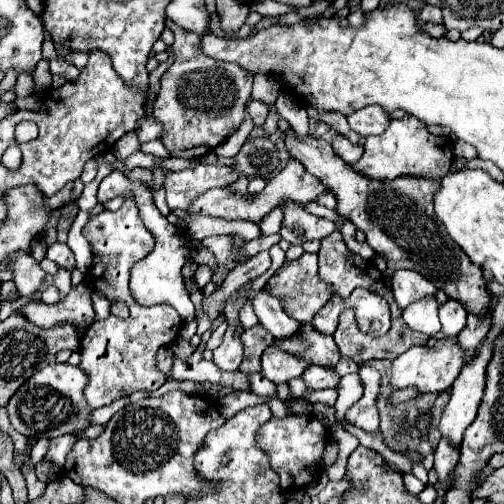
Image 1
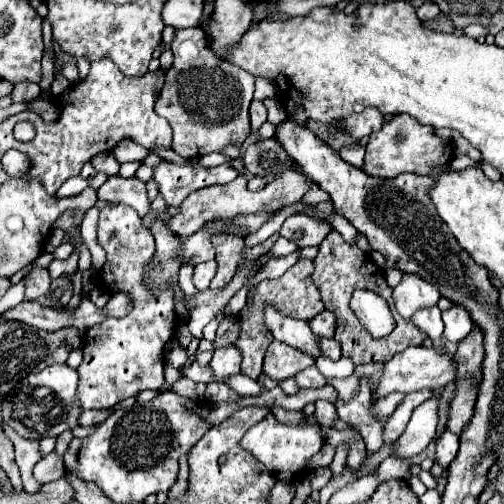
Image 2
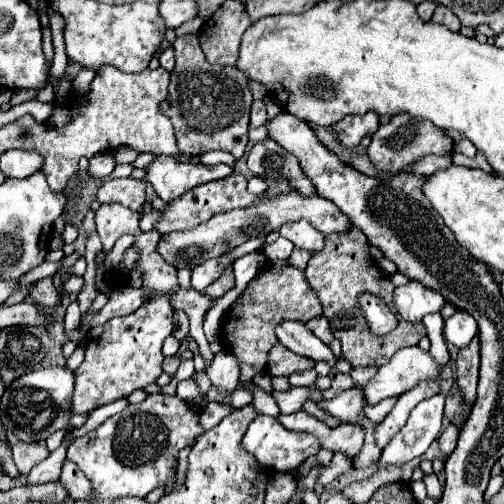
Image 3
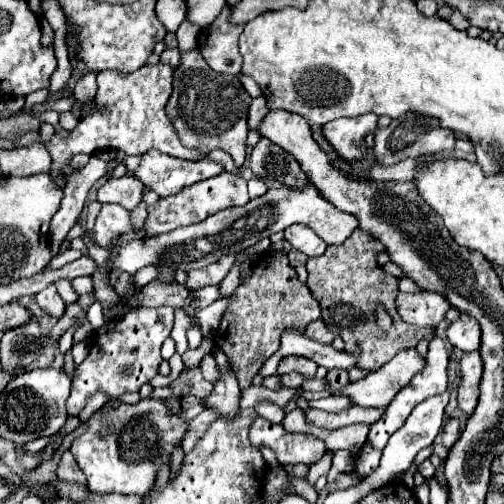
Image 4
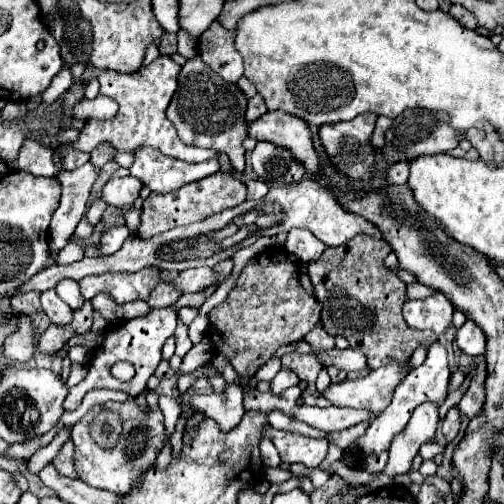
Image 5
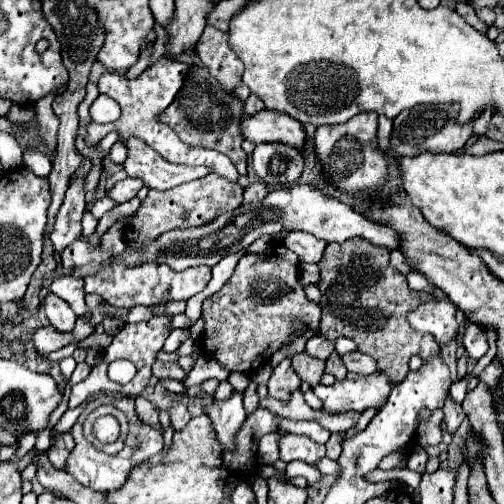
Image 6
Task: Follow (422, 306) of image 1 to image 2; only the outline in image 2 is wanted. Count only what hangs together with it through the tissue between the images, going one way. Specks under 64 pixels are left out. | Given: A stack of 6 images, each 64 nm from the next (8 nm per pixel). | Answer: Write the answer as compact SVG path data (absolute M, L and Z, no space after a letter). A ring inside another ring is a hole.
M422 308L420 312L416 312L416 316L412 316L410 320L416 328L420 328L422 332L428 334L428 338L434 340L434 348L438 348L440 352L444 352L444 344L442 344L442 318L440 318L440 308Z

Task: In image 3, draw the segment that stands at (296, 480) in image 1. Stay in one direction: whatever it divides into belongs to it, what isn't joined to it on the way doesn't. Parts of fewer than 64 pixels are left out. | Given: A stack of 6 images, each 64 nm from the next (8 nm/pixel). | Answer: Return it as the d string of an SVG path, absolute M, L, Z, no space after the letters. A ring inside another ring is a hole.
M259 415L248 427L243 439L242 446L251 454L257 461L269 470L274 472L284 472L284 474L292 474L308 456L318 454L320 450L320 442L316 440L316 436L310 436L308 440L308 432L296 432L284 428L278 420L269 415Z

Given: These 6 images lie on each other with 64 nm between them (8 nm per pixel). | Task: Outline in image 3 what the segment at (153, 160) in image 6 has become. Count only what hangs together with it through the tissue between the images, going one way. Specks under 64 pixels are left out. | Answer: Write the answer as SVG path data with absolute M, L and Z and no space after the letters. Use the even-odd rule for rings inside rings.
M156 156L156 160L148 166L148 182L154 186L156 194L170 204L178 200L186 190L228 178L234 170L228 164L204 166L200 162L176 162L172 156Z

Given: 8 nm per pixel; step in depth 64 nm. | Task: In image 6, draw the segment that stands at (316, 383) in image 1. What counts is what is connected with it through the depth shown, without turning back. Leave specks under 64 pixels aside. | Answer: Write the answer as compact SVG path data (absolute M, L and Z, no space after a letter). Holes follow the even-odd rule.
M284 358L276 368L274 374L268 380L268 394L276 400L288 400L290 392L300 388L300 378L290 366L290 358Z

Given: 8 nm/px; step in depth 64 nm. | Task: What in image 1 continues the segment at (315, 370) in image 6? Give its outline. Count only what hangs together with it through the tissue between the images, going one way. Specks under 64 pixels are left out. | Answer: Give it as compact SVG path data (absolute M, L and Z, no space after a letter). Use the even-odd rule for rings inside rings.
M268 346L264 350L264 356L262 356L262 374L272 380L274 384L282 384L282 382L288 382L296 376L300 376L304 370L308 368L308 362L280 350L278 346Z

